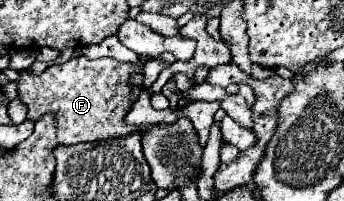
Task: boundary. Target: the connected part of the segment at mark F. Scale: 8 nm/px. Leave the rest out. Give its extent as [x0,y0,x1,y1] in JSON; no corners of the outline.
[18,55,146,145]

